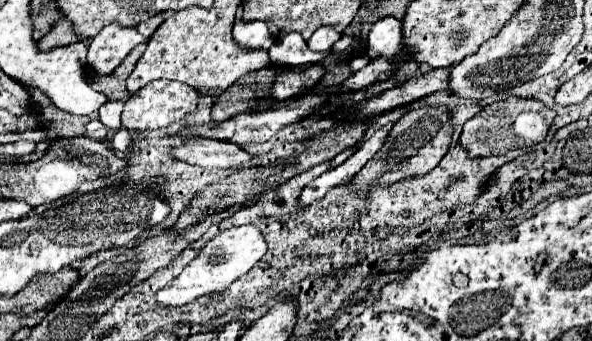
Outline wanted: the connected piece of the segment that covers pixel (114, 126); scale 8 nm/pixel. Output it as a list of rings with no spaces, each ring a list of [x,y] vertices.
[[[107,102],[99,108],[99,120],[111,130],[119,130],[121,128],[121,110],[123,110],[123,102]]]

